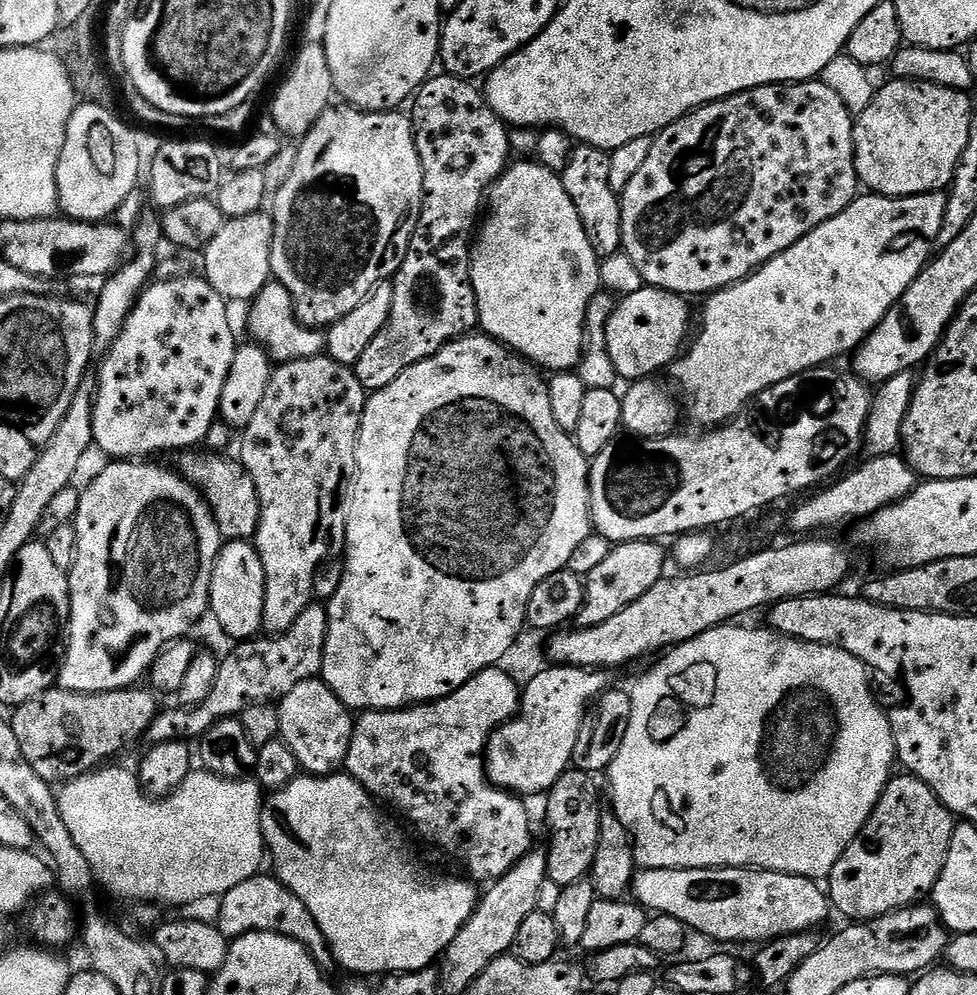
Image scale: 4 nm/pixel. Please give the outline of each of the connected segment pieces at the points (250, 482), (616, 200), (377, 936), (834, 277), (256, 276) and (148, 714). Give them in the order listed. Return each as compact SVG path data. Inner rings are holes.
M184 450L179 453L175 467L188 483L195 486L212 508L218 522L218 530L225 541L251 541L256 535L260 522L260 499L254 486L254 478L244 469L239 459L220 456L219 451Z
M580 144L564 167L562 179L566 194L570 194L570 202L574 202L574 210L578 210L578 218L582 218L582 224L586 226L586 238L590 238L590 246L594 246L597 256L613 256L621 251L624 242L622 206L620 196L614 186L610 186L609 153L589 144Z
M301 774L267 797L260 815L264 846L270 864L276 867L276 879L306 902L306 910L314 914L314 922L318 922L318 930L330 946L333 961L360 978L433 967L478 903L477 885L471 879L463 875L435 876L412 853L399 826L376 807L374 797L350 775Z
M943 191L927 192L917 196L857 195L856 199L850 202L850 206L846 206L846 210L842 210L842 214L838 214L834 218L830 218L830 222L822 222L822 226L810 230L810 234L806 234L806 238L794 242L794 246L790 246L790 250L778 254L770 262L763 264L758 271L750 273L744 280L739 280L736 284L732 284L720 292L711 293L703 301L703 304L705 303L704 317L701 320L699 317L700 333L697 334L696 341L694 341L694 336L683 355L670 368L670 373L672 372L677 386L680 387L679 395L682 397L683 407L686 409L687 419L689 416L694 423L704 424L700 426L727 424L737 414L744 411L762 390L791 376L808 372L811 368L827 365L829 362L835 361L832 360L835 356L846 355L845 357L847 357L849 354L855 353L860 343L882 322L882 318L886 318L886 314L896 305L898 298L902 298L902 294L906 294L906 290L914 282L914 278L918 278L918 274L924 269L925 264L933 259L934 241L938 238L938 234L942 230L942 222L946 218L947 201L947 195Z
M267 211L246 214L242 218L225 219L222 230L218 230L218 234L214 234L212 241L202 249L202 275L210 282L210 286L214 286L214 290L218 290L222 299L229 302L251 302L273 279L273 242L274 222Z
M59 686L45 690L37 699L19 705L10 716L14 734L18 737L18 746L22 746L22 754L26 754L26 762L38 770L38 774L46 783L53 786L63 785L76 780L103 765L115 752L120 752L131 740L136 740L147 733L150 722L154 722L158 711L155 691L144 686L133 686L109 692L71 692Z

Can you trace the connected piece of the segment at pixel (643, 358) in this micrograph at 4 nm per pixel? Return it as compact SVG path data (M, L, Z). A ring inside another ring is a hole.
M647 286L634 290L634 294L629 296L619 297L606 326L606 350L610 350L610 362L614 362L617 377L621 381L655 377L660 374L656 372L664 367L665 371L681 355L689 339L688 327L694 324L688 304L689 301L677 292Z

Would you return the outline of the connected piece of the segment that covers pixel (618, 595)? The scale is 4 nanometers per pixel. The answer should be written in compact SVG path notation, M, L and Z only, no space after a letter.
M631 540L615 545L610 554L606 554L606 559L595 570L590 570L586 577L584 601L580 613L576 615L575 623L581 628L598 626L606 622L606 618L614 618L614 614L626 610L626 606L642 598L642 594L646 594L650 586L665 579L664 546L655 540Z

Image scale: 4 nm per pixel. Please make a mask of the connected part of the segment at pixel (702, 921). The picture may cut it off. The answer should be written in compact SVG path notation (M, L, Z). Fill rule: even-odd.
M640 868L630 892L635 903L649 913L678 918L693 933L701 932L712 940L721 940L724 946L756 946L795 932L811 932L819 929L830 913L828 893L817 881L794 874L766 872L762 868Z

